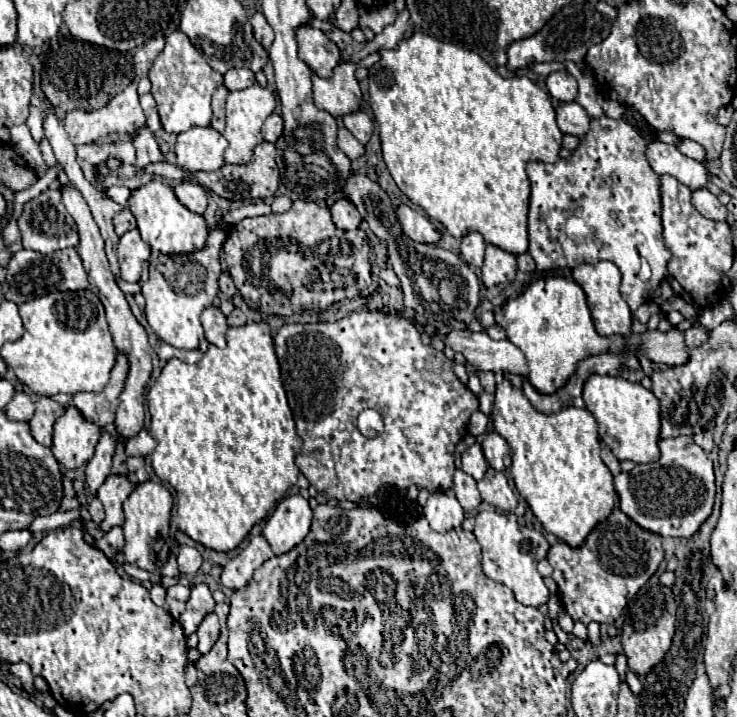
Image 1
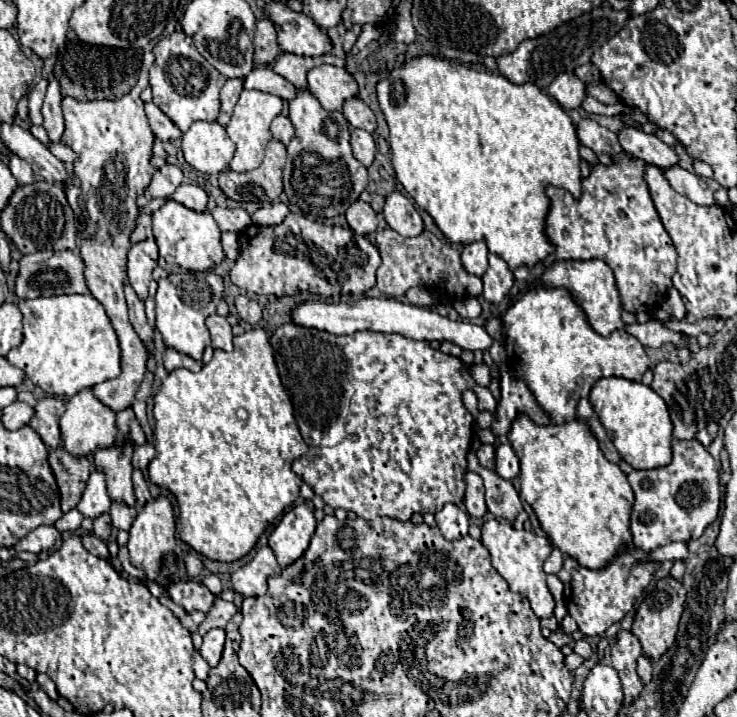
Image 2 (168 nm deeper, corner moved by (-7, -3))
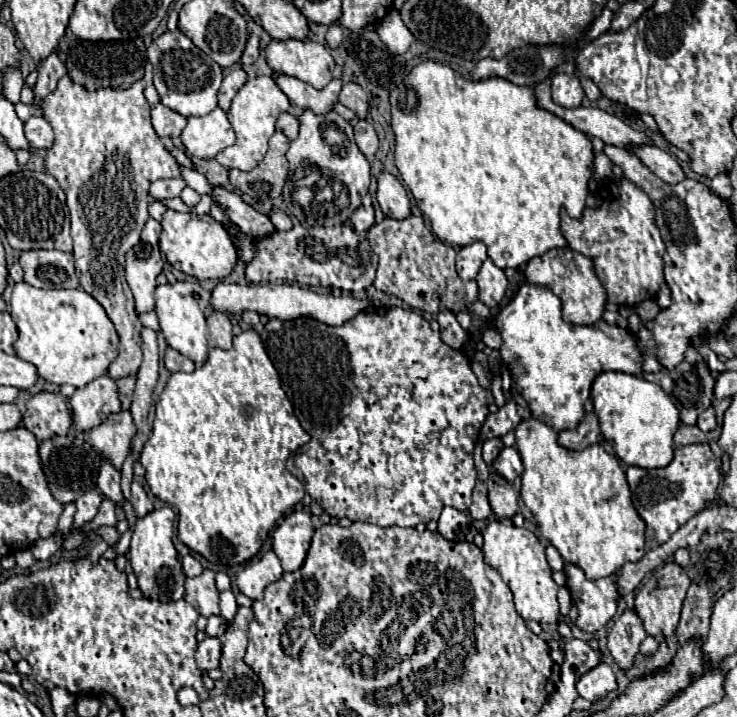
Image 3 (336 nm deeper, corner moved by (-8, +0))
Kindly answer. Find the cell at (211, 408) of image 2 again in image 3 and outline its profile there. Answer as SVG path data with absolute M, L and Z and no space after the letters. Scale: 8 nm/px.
M248 329L248 331L242 331L238 337L234 337L234 347L224 351L224 349L210 349L208 353L208 359L204 363L204 367L192 371L192 373L172 373L162 395L160 395L160 401L156 403L156 419L154 419L154 427L152 427L152 435L148 439L148 443L144 445L142 449L142 455L140 455L140 463L144 465L146 469L146 483L150 487L150 491L166 501L166 503L172 503L176 509L178 509L178 539L188 545L192 551L200 553L202 557L206 557L208 561L212 563L220 563L220 565L238 565L238 563L244 563L248 559L252 559L264 539L268 537L270 529L276 525L276 521L280 517L284 517L298 501L302 501L304 497L304 487L302 483L286 471L286 459L304 443L310 441L310 435L300 427L296 415L294 415L294 407L292 403L288 401L282 385L280 385L280 377L262 345L262 339L260 335L254 331L254 329Z

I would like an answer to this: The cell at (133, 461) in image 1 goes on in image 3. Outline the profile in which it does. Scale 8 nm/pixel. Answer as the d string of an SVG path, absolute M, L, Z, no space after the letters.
M134 479L134 483L132 483L130 503L132 503L132 507L134 507L136 517L144 517L146 513L150 513L150 511L154 509L154 507L152 507L152 501L148 499L148 495L146 495L146 491L144 491L144 487L142 487L142 483L138 483L136 479Z

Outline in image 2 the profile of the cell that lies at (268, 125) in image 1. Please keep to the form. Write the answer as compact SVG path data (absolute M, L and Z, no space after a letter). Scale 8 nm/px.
M277 116L273 120L273 124L271 124L271 132L273 132L273 138L283 142L285 146L291 142L291 136L295 134L293 124L291 124L291 120L287 116Z

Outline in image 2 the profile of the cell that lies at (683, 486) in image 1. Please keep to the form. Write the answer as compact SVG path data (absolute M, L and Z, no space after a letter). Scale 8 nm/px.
M695 438L673 444L671 464L653 470L633 470L627 478L635 492L631 514L633 544L643 552L651 552L677 540L687 542L699 538L719 514L719 468Z

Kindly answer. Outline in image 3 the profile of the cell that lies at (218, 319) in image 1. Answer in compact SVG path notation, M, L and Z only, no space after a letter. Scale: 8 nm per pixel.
M214 311L208 317L208 345L210 347L220 347L220 349L230 349L232 347L232 323L226 313Z

